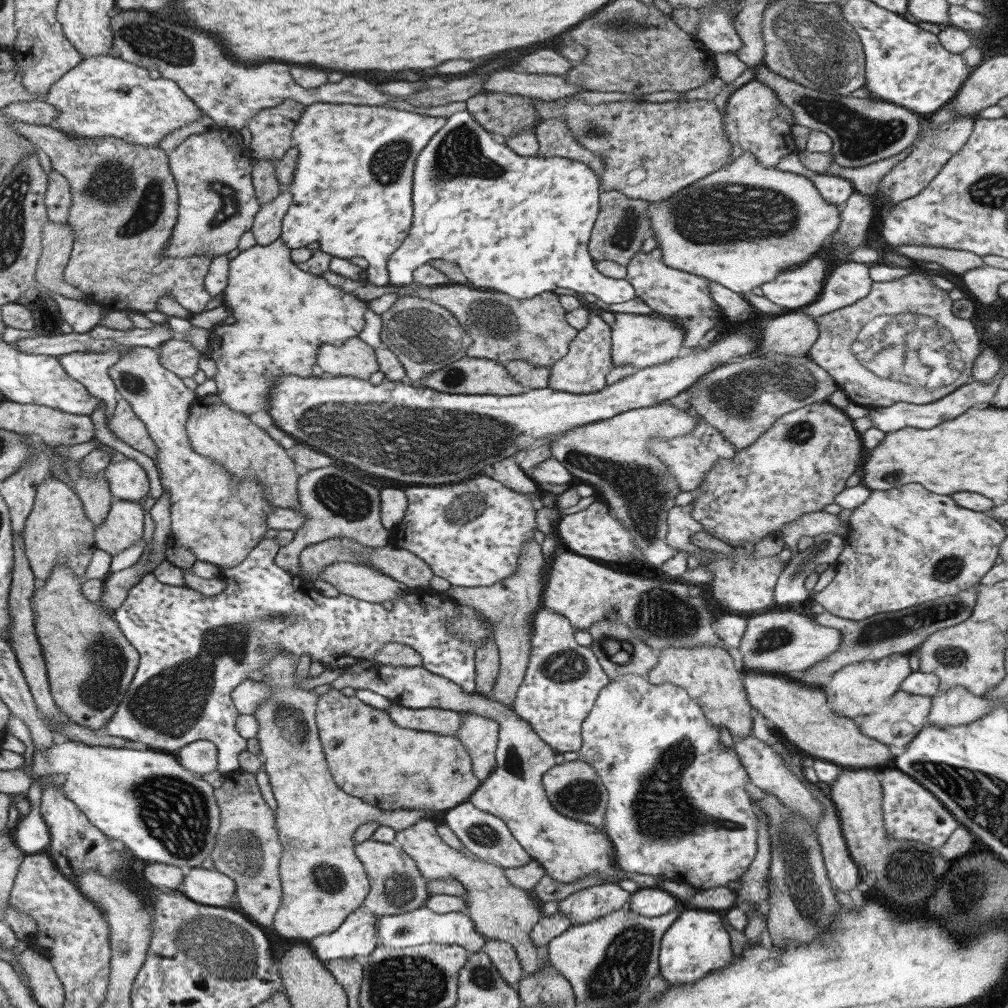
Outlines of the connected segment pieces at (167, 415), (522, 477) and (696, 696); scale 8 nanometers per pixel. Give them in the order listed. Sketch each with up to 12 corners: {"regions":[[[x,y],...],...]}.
{"regions":[[[156,350],[106,374],[155,443],[169,545],[239,564],[275,506],[196,453],[196,398]],[[513,455],[494,462],[492,478],[519,494],[541,494]],[[662,648],[649,684],[688,693],[735,740],[751,707],[730,649]]]}

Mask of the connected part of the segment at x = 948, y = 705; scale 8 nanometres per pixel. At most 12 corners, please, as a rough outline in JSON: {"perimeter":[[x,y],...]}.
{"perimeter":[[952,686],[931,697],[927,724],[970,723],[997,702]]}

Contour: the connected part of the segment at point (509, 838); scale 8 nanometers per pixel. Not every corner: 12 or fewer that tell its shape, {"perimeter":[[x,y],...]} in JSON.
{"perimeter":[[468,801],[443,820],[481,860],[507,869],[531,859],[501,819]]}

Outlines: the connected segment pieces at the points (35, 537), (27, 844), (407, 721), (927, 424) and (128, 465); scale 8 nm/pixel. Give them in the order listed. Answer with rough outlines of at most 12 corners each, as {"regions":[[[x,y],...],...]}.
{"regions":[[[36,488],[19,534],[30,571],[83,577],[95,549],[75,492]],[[41,785],[24,794],[31,810],[13,830],[27,855],[45,852],[49,833],[39,814]],[[393,704],[385,711],[397,726],[455,736],[460,713],[411,709]],[[1000,378],[970,380],[929,404],[869,408],[873,427],[931,428],[991,403]],[[105,444],[110,454],[101,473],[113,499],[142,502],[145,471]]]}

